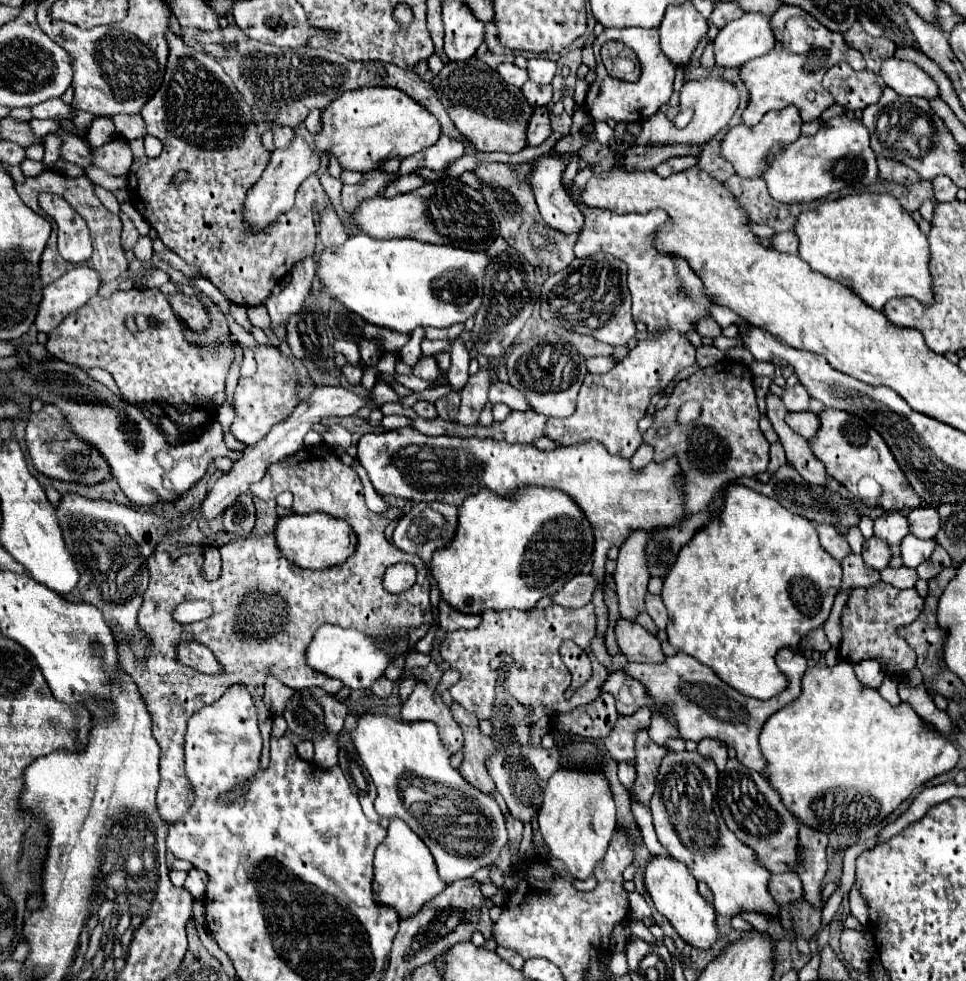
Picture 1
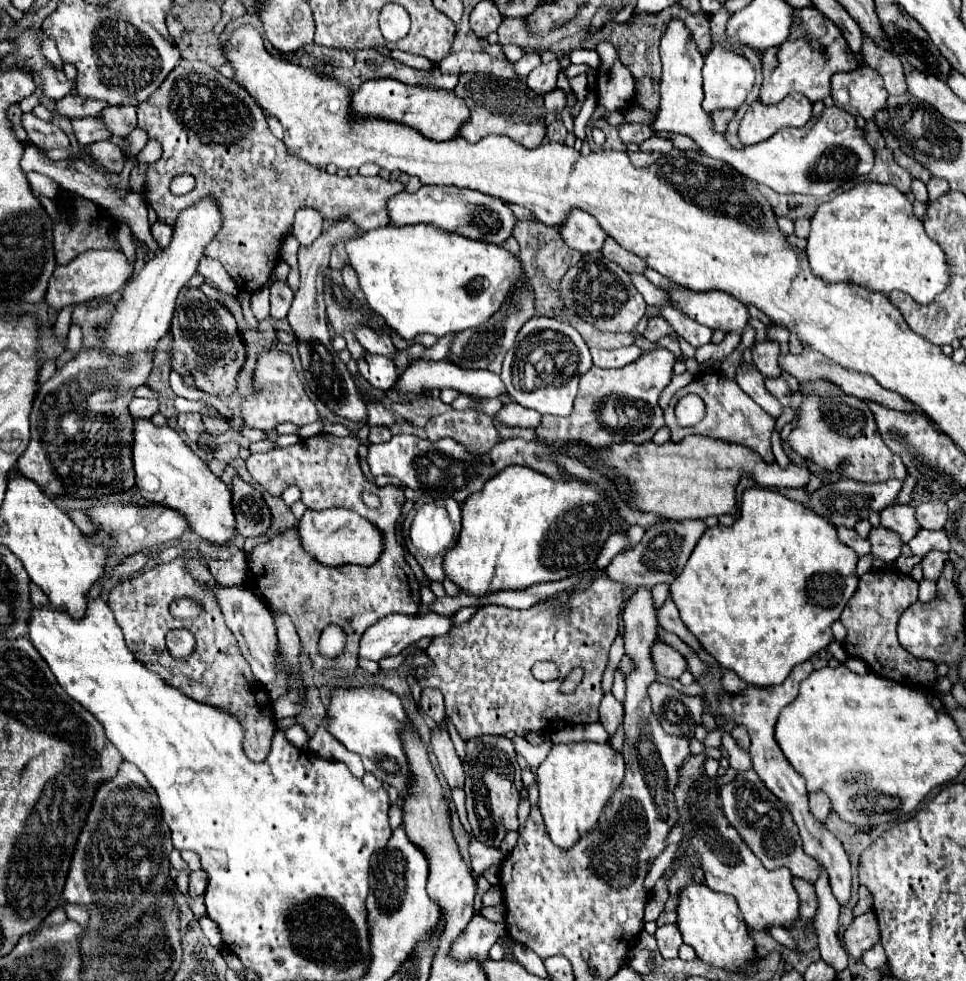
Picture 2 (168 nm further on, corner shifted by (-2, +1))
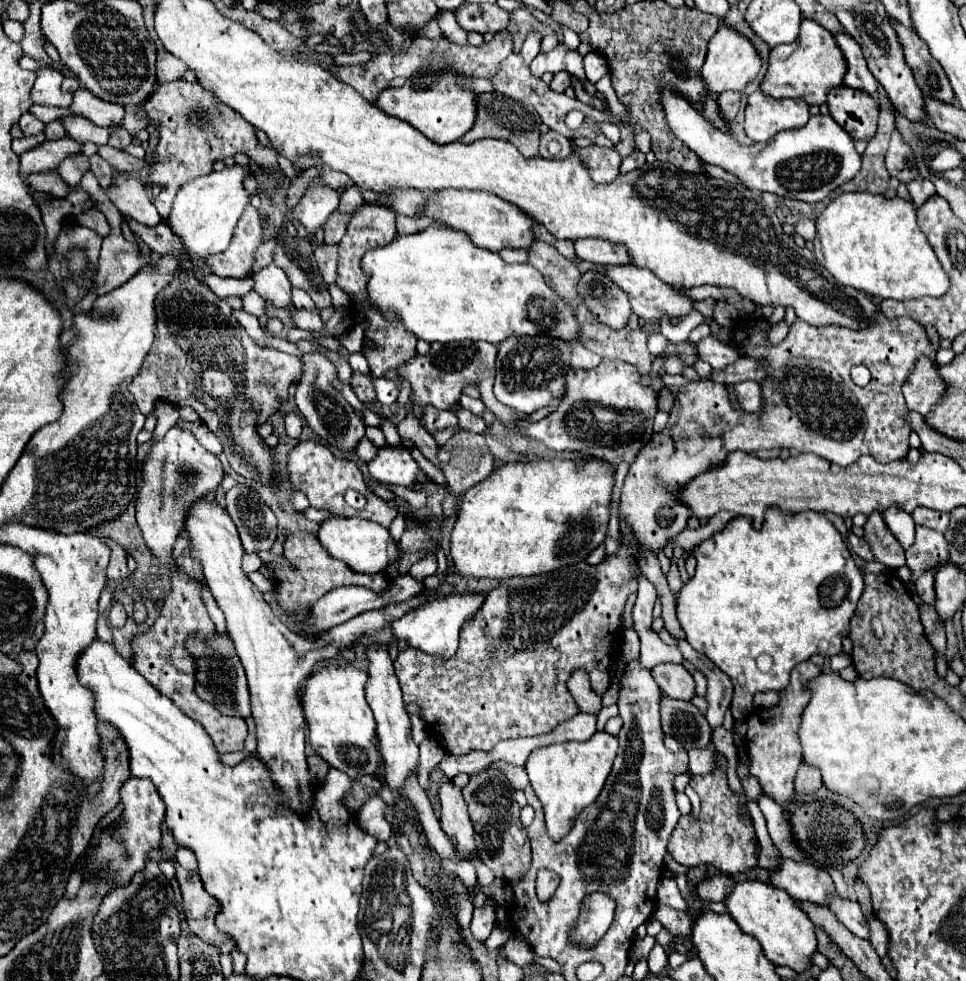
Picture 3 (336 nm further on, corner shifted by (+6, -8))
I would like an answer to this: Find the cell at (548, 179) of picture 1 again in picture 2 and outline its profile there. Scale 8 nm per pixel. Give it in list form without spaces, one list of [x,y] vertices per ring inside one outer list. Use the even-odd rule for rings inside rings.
[[[573,209],[569,213],[567,225],[561,227],[559,231],[561,231],[563,241],[581,253],[601,251],[607,239],[607,233],[601,229],[597,219],[579,209]]]

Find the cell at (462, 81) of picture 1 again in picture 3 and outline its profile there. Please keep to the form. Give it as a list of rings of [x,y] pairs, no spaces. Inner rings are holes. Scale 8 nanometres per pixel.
[[[495,92],[479,94],[477,96],[477,120],[473,128],[461,138],[461,142],[471,144],[483,138],[499,138],[499,140],[511,142],[523,156],[533,158],[539,152],[539,126],[541,126],[541,118],[531,106],[525,106],[513,98],[507,98]]]

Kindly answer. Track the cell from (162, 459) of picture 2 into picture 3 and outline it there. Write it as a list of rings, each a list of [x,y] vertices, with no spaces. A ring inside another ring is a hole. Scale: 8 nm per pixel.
[[[201,498],[197,504],[193,502],[193,508],[189,508],[189,518],[185,518],[185,532],[189,538],[191,558],[199,562],[205,582],[225,614],[229,636],[249,680],[251,706],[257,720],[257,758],[271,768],[273,782],[285,794],[287,804],[295,812],[307,812],[311,806],[311,776],[305,756],[305,718],[301,702],[305,678],[309,678],[317,660],[339,660],[341,654],[351,650],[361,636],[377,634],[379,630],[391,626],[393,620],[401,618],[409,610],[425,606],[425,602],[433,600],[435,596],[421,592],[405,602],[389,604],[387,610],[369,610],[359,614],[349,622],[331,628],[325,638],[303,640],[289,632],[289,628],[277,616],[273,616],[273,610],[263,600],[263,594],[241,572],[241,556],[245,550],[233,520],[229,518],[227,510],[217,504],[217,500]]]

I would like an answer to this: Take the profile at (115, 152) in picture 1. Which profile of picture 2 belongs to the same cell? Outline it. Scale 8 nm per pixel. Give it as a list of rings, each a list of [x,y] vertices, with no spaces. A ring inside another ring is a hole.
[[[137,127],[135,131],[131,131],[131,135],[127,135],[127,139],[131,141],[131,147],[125,149],[123,153],[129,157],[129,155],[139,153],[139,151],[145,147],[145,143],[147,143],[147,131],[141,129],[141,127]]]

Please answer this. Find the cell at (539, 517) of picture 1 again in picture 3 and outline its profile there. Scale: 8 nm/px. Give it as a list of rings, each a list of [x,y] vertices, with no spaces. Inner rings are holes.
[[[529,460],[511,462],[493,470],[489,478],[467,490],[451,532],[451,562],[459,576],[507,580],[515,576],[539,576],[563,568],[565,564],[583,562],[603,540],[609,522],[609,504],[615,468],[611,464],[569,462],[569,460]]]

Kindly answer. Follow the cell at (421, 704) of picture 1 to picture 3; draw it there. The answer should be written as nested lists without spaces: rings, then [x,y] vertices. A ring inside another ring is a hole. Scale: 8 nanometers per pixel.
[[[453,780],[441,782],[439,800],[441,800],[441,828],[453,840],[463,858],[467,858],[467,854],[475,852],[475,844],[473,844],[473,824],[469,820],[467,806],[461,796],[461,788],[457,788]]]

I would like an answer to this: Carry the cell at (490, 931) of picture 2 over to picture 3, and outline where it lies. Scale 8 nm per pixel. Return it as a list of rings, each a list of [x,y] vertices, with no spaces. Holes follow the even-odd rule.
[[[485,902],[483,908],[475,908],[473,920],[471,920],[471,934],[475,940],[485,942],[495,926],[495,910],[491,902]]]

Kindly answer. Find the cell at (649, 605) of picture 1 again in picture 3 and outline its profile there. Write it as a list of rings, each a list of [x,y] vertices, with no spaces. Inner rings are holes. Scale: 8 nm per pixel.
[[[675,638],[677,648],[681,650],[683,658],[691,662],[699,672],[707,678],[707,712],[705,718],[711,724],[711,728],[723,724],[723,716],[731,704],[733,698],[733,684],[727,674],[723,674],[709,658],[705,658],[701,652],[693,650],[691,644],[685,638]]]

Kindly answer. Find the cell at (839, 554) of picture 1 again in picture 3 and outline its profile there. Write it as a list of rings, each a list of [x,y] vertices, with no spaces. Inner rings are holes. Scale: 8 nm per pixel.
[[[849,532],[849,534],[847,534],[847,544],[849,544],[851,552],[857,554],[861,560],[873,560],[871,548],[869,548],[869,544],[867,544],[863,538],[857,538],[853,532]]]

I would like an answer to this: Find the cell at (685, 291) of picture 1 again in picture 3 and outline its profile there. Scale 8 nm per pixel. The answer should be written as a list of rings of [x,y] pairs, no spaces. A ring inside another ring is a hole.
[[[605,358],[597,368],[593,370],[581,370],[581,368],[571,368],[567,372],[567,394],[563,396],[561,404],[557,406],[555,412],[545,416],[539,422],[521,422],[521,430],[543,444],[547,444],[553,450],[577,450],[583,454],[589,454],[597,460],[603,460],[611,466],[619,466],[621,462],[633,464],[637,454],[641,452],[643,446],[653,436],[653,418],[657,414],[657,394],[651,386],[641,384],[641,374],[637,374],[637,368],[621,362],[621,360],[611,360]]]

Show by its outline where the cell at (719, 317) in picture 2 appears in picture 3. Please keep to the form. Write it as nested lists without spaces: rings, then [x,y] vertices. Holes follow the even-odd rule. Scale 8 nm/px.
[[[607,266],[607,270],[603,272],[605,276],[613,278],[613,282],[629,296],[633,312],[647,320],[647,322],[661,322],[661,320],[671,320],[671,318],[685,318],[689,316],[697,304],[697,300],[693,300],[691,296],[687,296],[683,290],[677,290],[665,282],[661,282],[661,278],[657,278],[651,270],[645,268],[637,268],[637,266]]]

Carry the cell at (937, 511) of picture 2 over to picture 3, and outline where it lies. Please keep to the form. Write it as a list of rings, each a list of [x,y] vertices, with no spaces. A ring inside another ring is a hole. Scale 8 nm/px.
[[[917,508],[917,510],[913,510],[911,516],[917,526],[925,526],[925,528],[931,528],[937,532],[943,532],[949,524],[949,514],[933,510],[933,508]]]

